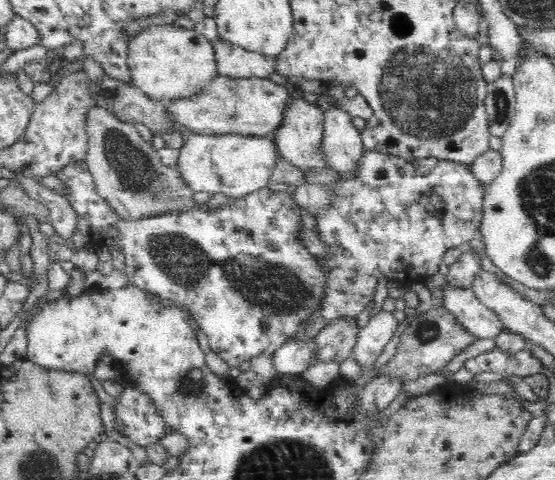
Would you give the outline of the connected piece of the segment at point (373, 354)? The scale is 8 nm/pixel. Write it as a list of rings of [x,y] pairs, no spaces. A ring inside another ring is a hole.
[[[381,310],[370,316],[369,322],[361,328],[351,355],[364,367],[372,367],[376,358],[397,331],[397,317],[393,311]]]

